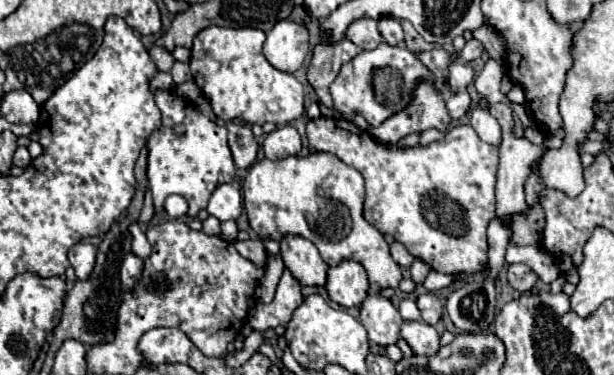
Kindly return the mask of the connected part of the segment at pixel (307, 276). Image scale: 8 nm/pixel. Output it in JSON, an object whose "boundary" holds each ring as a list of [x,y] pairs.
{"boundary":[[[287,235],[281,241],[281,257],[285,267],[297,277],[303,287],[321,287],[327,281],[327,263],[321,259],[317,247],[303,237]]]}

